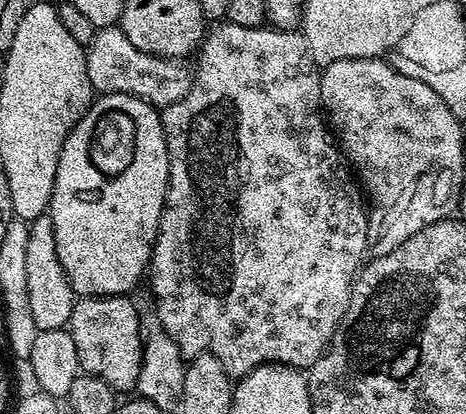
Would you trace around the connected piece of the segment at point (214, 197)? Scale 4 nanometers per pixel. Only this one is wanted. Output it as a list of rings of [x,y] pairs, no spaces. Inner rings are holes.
[[[218,22],[207,31],[197,56],[198,72],[196,68],[188,94],[160,112],[168,146],[170,177],[166,205],[162,208],[148,269],[148,281],[154,291],[154,308],[158,311],[156,319],[183,354],[190,358],[201,352],[212,354],[232,378],[247,376],[262,364],[286,364],[289,368],[308,370],[330,347],[330,339],[338,331],[338,324],[348,310],[354,281],[368,256],[366,243],[370,218],[363,189],[328,131],[320,94],[320,68],[310,57],[310,47],[301,31],[285,32],[283,28],[273,26],[249,28]]]

